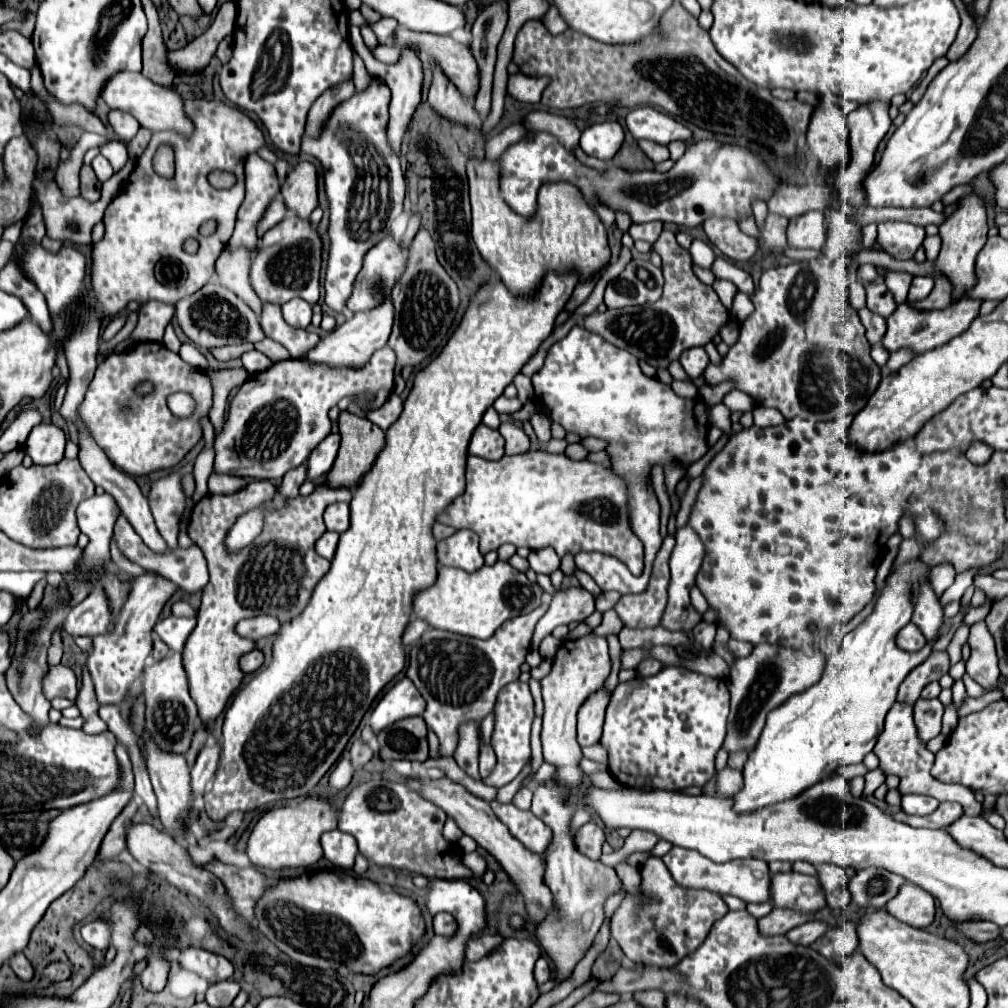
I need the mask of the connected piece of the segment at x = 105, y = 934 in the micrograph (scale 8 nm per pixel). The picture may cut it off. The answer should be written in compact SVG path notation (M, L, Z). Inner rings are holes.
M96 918L82 926L82 938L88 946L96 950L106 950L110 946L110 924L104 918Z

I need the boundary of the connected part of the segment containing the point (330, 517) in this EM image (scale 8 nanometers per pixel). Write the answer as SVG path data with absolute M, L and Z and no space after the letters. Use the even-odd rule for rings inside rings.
M334 502L324 512L324 522L328 530L334 532L346 532L350 526L350 512L346 502Z

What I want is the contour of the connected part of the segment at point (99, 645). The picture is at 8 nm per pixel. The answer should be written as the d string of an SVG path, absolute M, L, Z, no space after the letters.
M152 572L138 576L134 580L132 592L126 598L126 604L120 610L120 616L116 616L116 624L106 634L100 634L94 638L92 656L88 656L86 666L92 674L92 680L96 686L96 696L98 696L100 704L122 702L126 698L128 690L134 686L134 682L140 680L146 660L152 652L152 628L158 622L162 606L176 590L178 590L176 584L168 582L162 576L156 576Z

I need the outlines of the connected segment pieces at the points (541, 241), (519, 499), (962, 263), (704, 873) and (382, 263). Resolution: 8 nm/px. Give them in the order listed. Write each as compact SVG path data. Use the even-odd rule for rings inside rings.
M470 156L466 166L474 244L510 292L518 296L534 294L548 270L578 270L582 280L586 280L610 262L606 228L578 186L570 182L546 182L538 192L536 214L524 218L508 208L502 198L498 160L478 160Z
M530 450L518 456L504 456L498 462L490 462L478 456L466 458L466 490L452 504L436 516L436 522L458 528L468 528L480 536L480 552L498 550L510 542L516 548L526 546L538 550L552 546L558 556L566 552L604 552L620 558L634 574L642 572L644 548L630 530L628 524L628 492L626 482L620 480L610 468L592 464L588 460L568 460L564 454L548 454L544 450Z
M970 194L960 200L960 206L954 214L946 218L946 222L940 226L940 238L942 238L942 250L938 258L934 260L936 272L940 272L952 286L952 300L950 304L956 304L966 296L966 292L976 284L976 256L986 244L986 234L988 234L988 224L986 224L986 210L984 202L980 196Z
M672 846L672 850L662 856L662 862L666 864L674 882L682 888L702 888L702 890L716 892L720 896L732 894L744 902L766 902L766 900L770 900L770 878L772 876L770 876L768 864L764 860L738 858L738 860L730 860L724 864L716 864L712 860L704 860L704 856L700 856L698 852L688 852L684 848Z
M386 236L380 244L368 250L364 266L354 282L354 292L348 300L348 310L366 312L382 304L390 296L396 280L400 278L406 262L406 252L400 242Z

